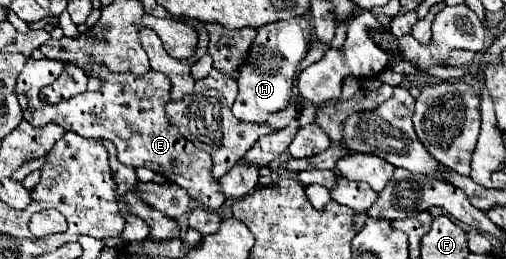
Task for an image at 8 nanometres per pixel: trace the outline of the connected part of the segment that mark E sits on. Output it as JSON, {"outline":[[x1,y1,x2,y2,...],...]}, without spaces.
{"outline":[[29,58,23,72,17,76,17,98,23,108,25,120,33,126,45,126,49,122,57,122,65,130,73,130,81,136,89,138,105,138,117,146,117,156,123,164,133,168,149,168,155,174,161,174,169,182,185,188,189,196,209,210,219,210,225,202,221,194,219,182,211,178,209,170,213,166,209,154,197,150,193,142,185,140,177,128,173,128,165,118,165,104,169,98,169,80,155,70,147,74,117,74,107,70,105,66,93,66,89,70,91,76,99,76,103,86,99,92,83,92,81,96,73,98,73,102,59,102,59,104,43,104,40,99,42,87,53,83,63,68,63,62,57,60,33,60]]}

